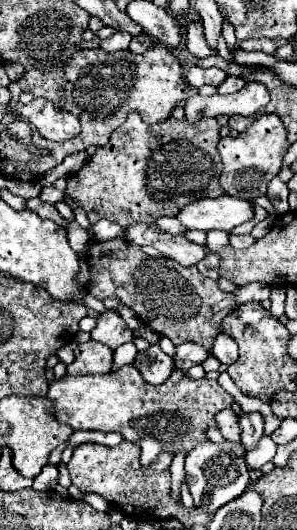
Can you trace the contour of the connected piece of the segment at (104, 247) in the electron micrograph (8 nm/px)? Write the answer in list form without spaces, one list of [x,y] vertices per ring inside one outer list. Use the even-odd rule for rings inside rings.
[[[123,239],[93,243],[87,263],[91,267],[91,283],[87,291],[95,299],[103,301],[105,297],[119,297],[149,329],[169,337],[175,347],[187,341],[195,341],[211,351],[211,343],[219,331],[211,327],[209,319],[217,311],[229,309],[235,303],[233,293],[221,291],[217,281],[203,277],[197,267],[181,267],[167,257],[153,259],[145,255],[141,247]]]

